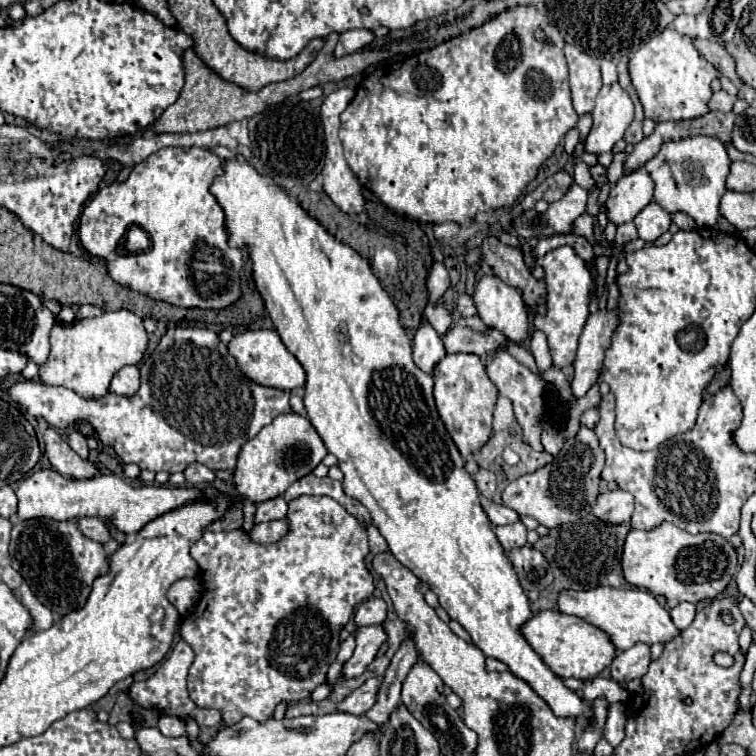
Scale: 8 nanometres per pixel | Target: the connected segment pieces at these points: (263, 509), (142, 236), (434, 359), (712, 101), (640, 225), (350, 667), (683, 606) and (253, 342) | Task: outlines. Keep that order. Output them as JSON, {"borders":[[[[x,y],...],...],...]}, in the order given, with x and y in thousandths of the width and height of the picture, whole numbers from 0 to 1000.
{"borders":[[[[374,656],[351,661],[345,667],[340,667],[340,680],[337,680],[337,690],[356,690],[356,688],[369,688],[380,683],[380,664]]],[[[173,299],[168,312],[165,312],[165,323],[163,328],[168,333],[189,333],[197,328],[197,312],[192,304],[187,304],[184,299]]],[[[560,429],[552,434],[546,444],[546,479],[560,489],[560,492],[573,492],[573,484],[589,471],[586,460],[586,447],[583,442],[570,431]]],[[[951,119],[943,122],[943,127],[938,130],[938,143],[940,146],[954,146],[954,148],[964,148],[970,143],[970,135],[975,132],[975,127],[964,127],[962,122]]],[[[858,267],[843,286],[840,299],[845,307],[845,315],[853,320],[866,320],[874,310],[880,310],[888,299],[888,283],[880,280],[869,267]]],[[[504,825],[483,828],[470,833],[470,862],[454,881],[454,897],[470,897],[483,889],[483,884],[493,876],[499,860],[512,847],[512,836]]],[[[901,796],[893,804],[885,804],[885,815],[898,833],[906,833],[917,823],[919,810],[922,810],[919,799],[914,799],[914,796]]],[[[327,437],[313,444],[300,455],[303,468],[311,471],[316,487],[327,500],[345,511],[358,511],[369,516],[388,516],[388,513],[401,513],[403,511],[403,489],[396,481],[396,476],[374,458],[369,442],[364,437]]]]}

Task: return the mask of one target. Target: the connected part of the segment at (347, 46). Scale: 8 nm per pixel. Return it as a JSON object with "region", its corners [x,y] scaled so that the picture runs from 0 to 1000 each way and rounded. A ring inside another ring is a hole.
{"region":[[[459,40],[448,48],[448,56],[443,61],[443,74],[467,71],[467,69],[483,63],[485,58],[491,58],[493,50],[496,48],[491,40]]]}

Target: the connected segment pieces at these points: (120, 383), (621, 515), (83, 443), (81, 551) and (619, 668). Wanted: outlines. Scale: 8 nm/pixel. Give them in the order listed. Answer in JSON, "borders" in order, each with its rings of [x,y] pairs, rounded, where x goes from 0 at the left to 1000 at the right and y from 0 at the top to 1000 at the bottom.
{"borders":[[[[181,484],[160,487],[147,503],[147,519],[157,524],[179,524],[184,513],[184,489]]],[[[821,646],[800,648],[790,656],[784,680],[806,693],[824,693],[835,688],[837,680],[837,653]]],[[[102,569],[91,574],[91,590],[94,590],[94,593],[97,593],[97,595],[110,606],[110,608],[115,608],[115,606],[118,606],[115,582],[112,582],[112,577],[110,577],[110,574],[104,574]]],[[[28,688],[17,696],[12,730],[17,735],[17,751],[36,767],[49,794],[75,815],[107,804],[115,796],[123,767],[144,751],[136,722],[118,714],[107,698],[102,698],[102,688]]],[[[843,849],[837,857],[819,862],[808,878],[808,897],[827,905],[837,897],[848,897],[861,878],[861,860],[856,852]]]]}

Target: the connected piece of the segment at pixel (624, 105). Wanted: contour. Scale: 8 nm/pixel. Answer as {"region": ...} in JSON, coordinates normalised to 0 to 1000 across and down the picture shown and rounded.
{"region":[[[819,108],[798,114],[787,130],[784,169],[774,188],[774,201],[808,201],[811,190],[824,183],[829,167],[837,161],[837,135]]]}

